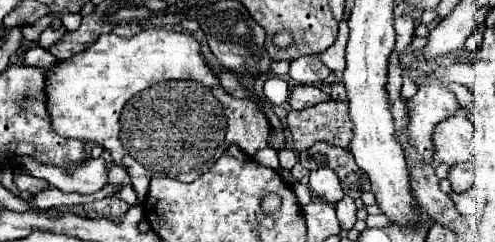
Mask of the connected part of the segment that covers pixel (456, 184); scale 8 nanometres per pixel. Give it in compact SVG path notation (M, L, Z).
M456 164L452 166L452 170L450 170L450 174L448 174L448 180L450 180L454 192L468 190L466 186L470 186L470 184L466 184L466 182L470 182L470 178L466 178L466 170L468 170L468 168L460 168L460 170L456 170Z

